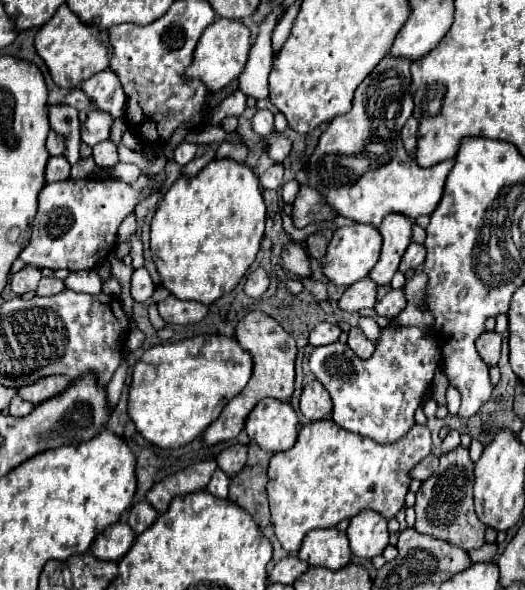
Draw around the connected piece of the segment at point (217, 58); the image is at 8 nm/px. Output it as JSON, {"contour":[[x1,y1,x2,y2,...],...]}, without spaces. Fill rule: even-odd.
{"contour":[[216,18,200,36,200,42,194,52,194,64,186,70,190,78,200,78,210,90,222,90,226,84,236,80,248,60,250,52,250,30,236,20,226,20,226,18]]}

